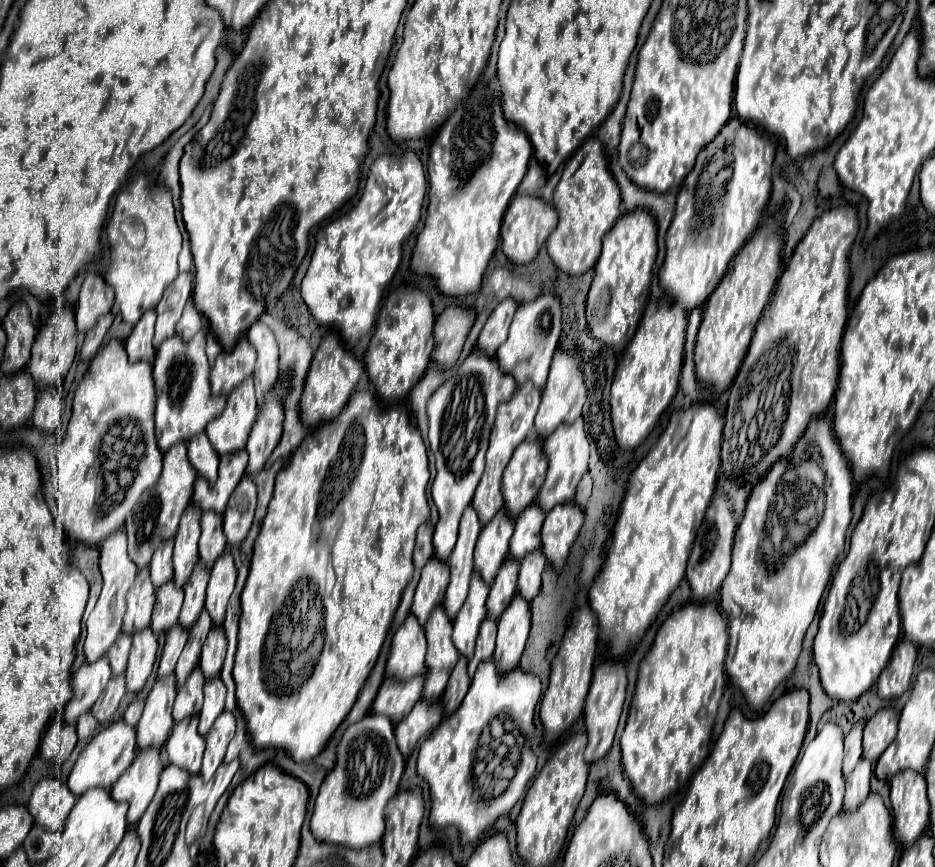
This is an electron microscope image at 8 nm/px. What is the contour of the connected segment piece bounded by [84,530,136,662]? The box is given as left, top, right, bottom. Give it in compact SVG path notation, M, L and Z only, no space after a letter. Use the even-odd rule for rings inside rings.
M116 530L112 536L108 536L100 546L100 572L102 572L102 580L104 580L104 588L102 594L98 598L96 608L92 610L86 626L88 626L88 634L86 634L86 644L84 644L84 652L86 652L86 660L94 662L100 656L104 656L108 652L108 648L114 644L116 636L122 634L122 616L124 616L124 596L128 592L128 588L134 582L136 576L136 564L128 558L126 554L126 532L124 530Z

